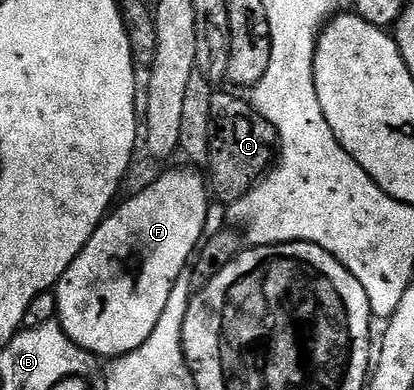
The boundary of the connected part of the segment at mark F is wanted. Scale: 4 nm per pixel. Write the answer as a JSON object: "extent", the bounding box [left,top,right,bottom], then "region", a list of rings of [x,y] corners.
{"extent":[56,171,212,361],"region":[[[166,171],[131,199],[124,199],[107,214],[96,233],[92,233],[88,245],[84,245],[76,261],[68,265],[56,288],[56,322],[80,349],[106,361],[132,353],[132,349],[140,349],[140,345],[148,341],[172,294],[174,283],[191,262],[190,254],[199,250],[207,234],[206,218],[212,204],[207,180],[194,171]]]}

